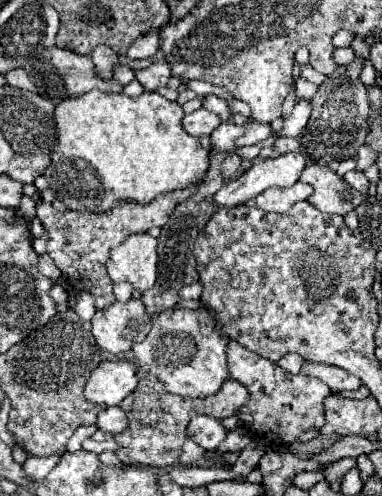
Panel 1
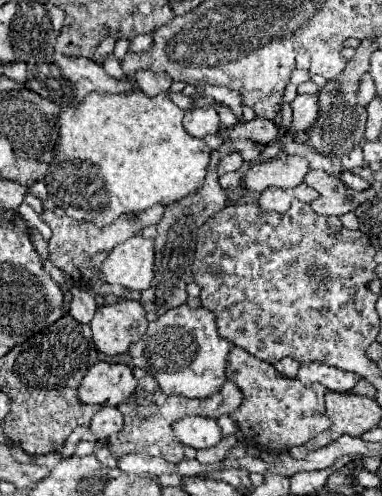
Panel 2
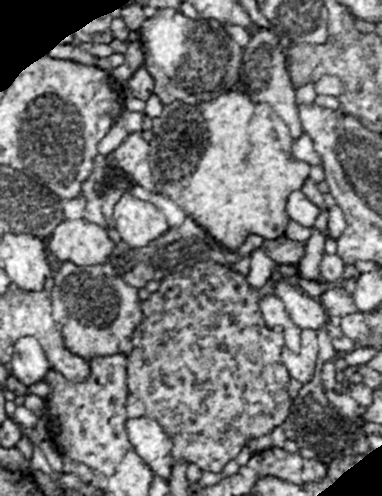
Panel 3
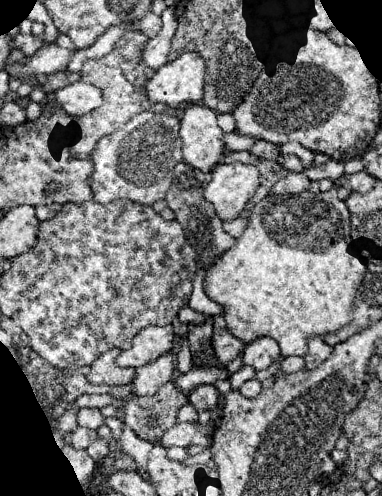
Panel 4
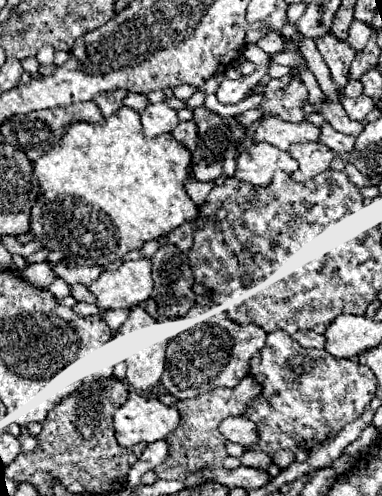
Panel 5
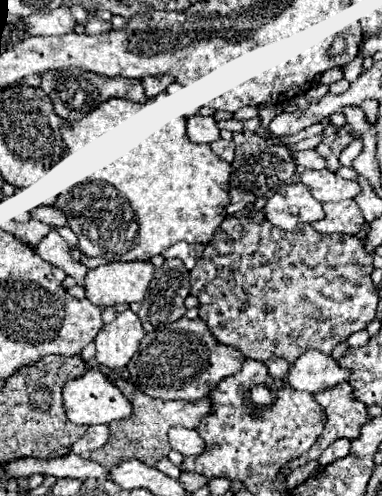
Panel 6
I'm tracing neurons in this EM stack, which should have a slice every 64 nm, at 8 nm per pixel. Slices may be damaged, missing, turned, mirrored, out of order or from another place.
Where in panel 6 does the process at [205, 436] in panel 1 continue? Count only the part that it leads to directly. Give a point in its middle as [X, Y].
[187, 442]

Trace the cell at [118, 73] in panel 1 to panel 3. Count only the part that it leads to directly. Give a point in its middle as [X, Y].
[306, 94]

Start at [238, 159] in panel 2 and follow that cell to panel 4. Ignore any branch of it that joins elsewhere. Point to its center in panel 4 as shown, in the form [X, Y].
[227, 347]

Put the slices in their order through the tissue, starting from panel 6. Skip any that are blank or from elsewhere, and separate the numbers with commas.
6, 5, 4, 3, 2, 1

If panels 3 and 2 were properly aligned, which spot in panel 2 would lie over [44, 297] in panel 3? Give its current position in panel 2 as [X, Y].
[144, 388]

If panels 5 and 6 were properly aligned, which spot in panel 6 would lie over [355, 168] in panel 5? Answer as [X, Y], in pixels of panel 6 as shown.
[377, 235]

